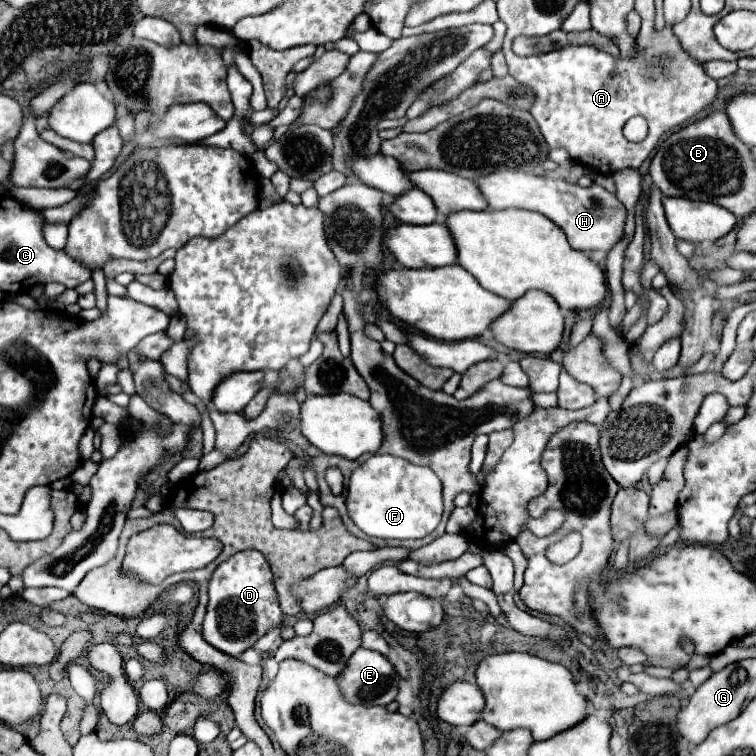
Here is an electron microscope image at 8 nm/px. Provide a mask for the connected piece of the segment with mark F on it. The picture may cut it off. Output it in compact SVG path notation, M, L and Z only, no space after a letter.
M375 454L353 472L349 480L347 510L367 536L397 540L423 538L431 534L441 520L441 482L425 466L413 466L397 456Z

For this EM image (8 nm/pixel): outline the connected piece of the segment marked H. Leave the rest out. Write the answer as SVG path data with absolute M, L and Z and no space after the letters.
M501 170L477 180L481 194L485 196L491 210L503 208L525 208L547 216L551 222L561 226L565 236L569 238L571 248L575 250L603 250L609 252L621 238L623 226L627 218L625 206L615 198L615 194L605 188L593 184L589 188L581 188L577 184L569 184L565 180L557 180L551 176L535 176L515 170Z

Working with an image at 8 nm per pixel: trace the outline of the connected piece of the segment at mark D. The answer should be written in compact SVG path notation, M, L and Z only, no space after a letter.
M243 550L217 566L208 585L203 638L229 656L241 656L269 628L281 626L283 612L273 586L273 574L265 556L256 550Z

